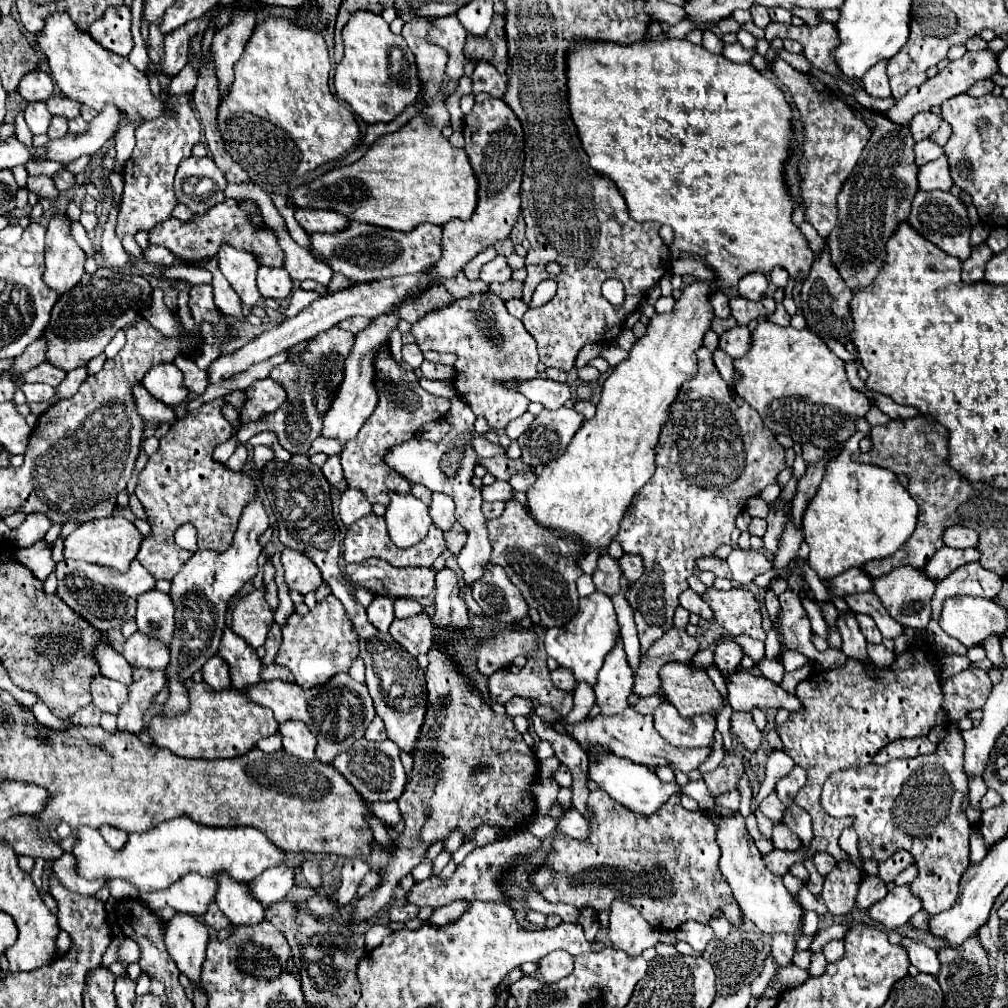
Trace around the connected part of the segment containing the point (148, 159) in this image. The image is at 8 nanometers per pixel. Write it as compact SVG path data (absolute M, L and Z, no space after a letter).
M191 94L169 96L169 106L175 106L173 118L155 118L141 124L135 132L137 146L131 158L123 166L125 196L119 204L117 236L137 234L139 230L151 230L155 224L171 218L173 208L179 204L173 192L173 176L181 160L191 156L191 148L201 140L201 124L191 108Z

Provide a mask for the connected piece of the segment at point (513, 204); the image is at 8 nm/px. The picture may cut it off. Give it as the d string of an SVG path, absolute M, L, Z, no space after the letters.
M483 94L475 96L475 106L469 116L465 116L465 152L477 174L477 210L469 220L455 220L443 226L443 254L431 266L429 278L437 282L439 278L455 278L475 254L493 246L499 240L509 238L517 216L521 212L521 176L523 176L523 128L515 118L513 110L501 98L489 98L483 102Z

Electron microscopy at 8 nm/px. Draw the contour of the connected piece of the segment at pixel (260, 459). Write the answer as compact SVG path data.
M255 446L255 468L257 468L257 480L261 480L261 470L265 466L265 462L273 460L273 450L269 450L267 446Z

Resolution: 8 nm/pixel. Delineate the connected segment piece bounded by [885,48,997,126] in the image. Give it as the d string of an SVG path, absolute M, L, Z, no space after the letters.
M985 48L985 50L979 50L979 52L967 52L961 60L949 62L935 78L929 78L925 84L921 84L919 88L909 90L903 98L899 98L889 110L885 110L885 118L895 122L897 126L911 124L911 118L915 114L931 110L933 106L941 106L945 100L967 92L967 88L973 86L977 80L985 80L985 78L989 78L995 72L997 72L997 54L993 50Z

